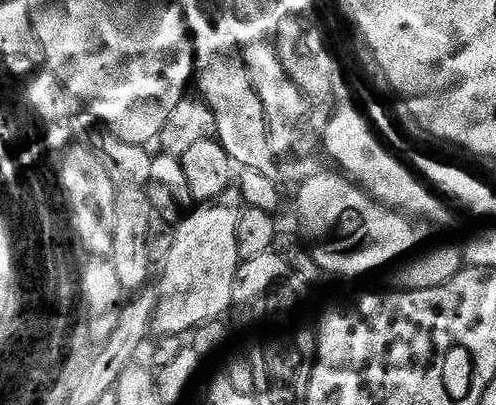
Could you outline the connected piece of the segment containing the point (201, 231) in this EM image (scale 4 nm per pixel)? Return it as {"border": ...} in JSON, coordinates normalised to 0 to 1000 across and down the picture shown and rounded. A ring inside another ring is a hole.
{"border":[[[464,462],[440,494],[399,504],[387,526],[355,548],[353,602],[345,607],[345,630],[337,630],[323,657],[325,704],[315,706],[310,825],[365,832],[419,793],[452,785],[452,773],[464,770],[470,701],[478,686],[480,652],[488,642],[478,598],[488,506],[484,474]]]}

